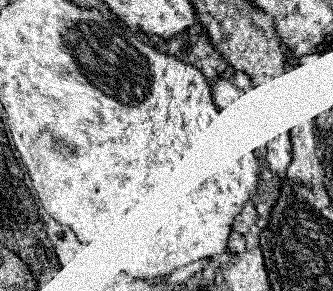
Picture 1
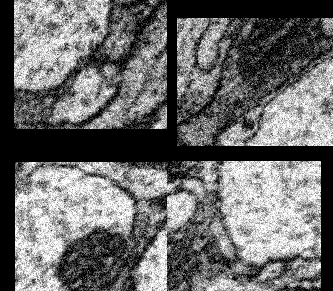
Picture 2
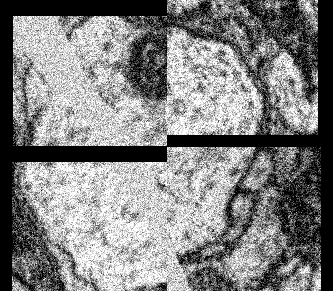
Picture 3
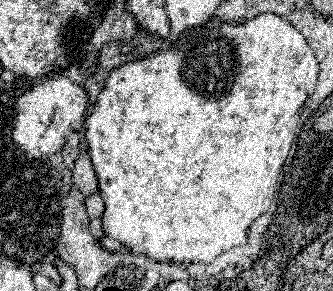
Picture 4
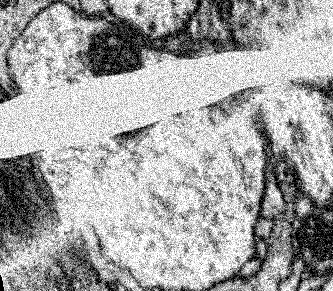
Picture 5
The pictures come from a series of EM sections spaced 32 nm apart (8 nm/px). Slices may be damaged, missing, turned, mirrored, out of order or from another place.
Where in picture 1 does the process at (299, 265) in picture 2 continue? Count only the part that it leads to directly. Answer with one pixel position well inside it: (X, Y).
(249, 218)

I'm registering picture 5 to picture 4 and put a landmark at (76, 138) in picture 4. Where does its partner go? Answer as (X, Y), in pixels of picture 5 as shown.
(279, 167)

